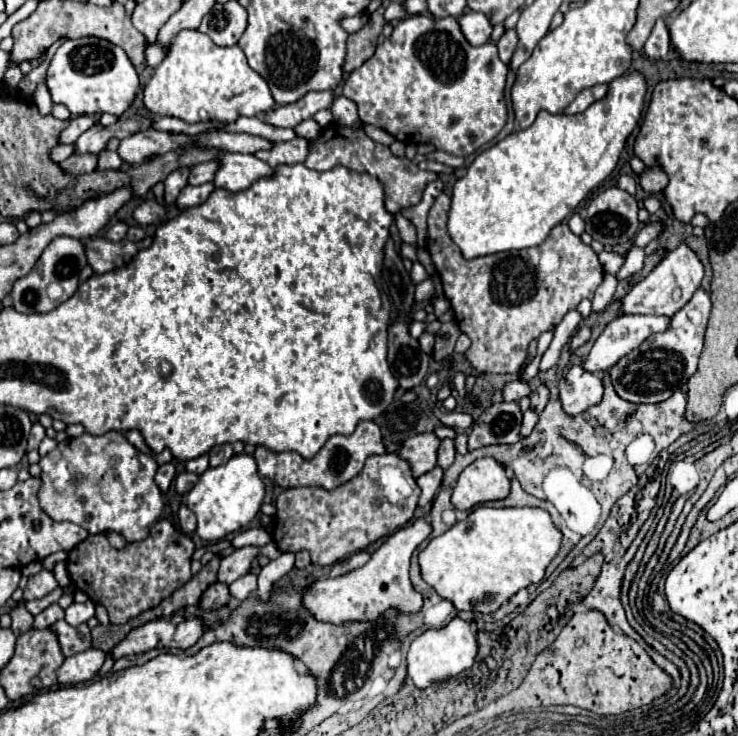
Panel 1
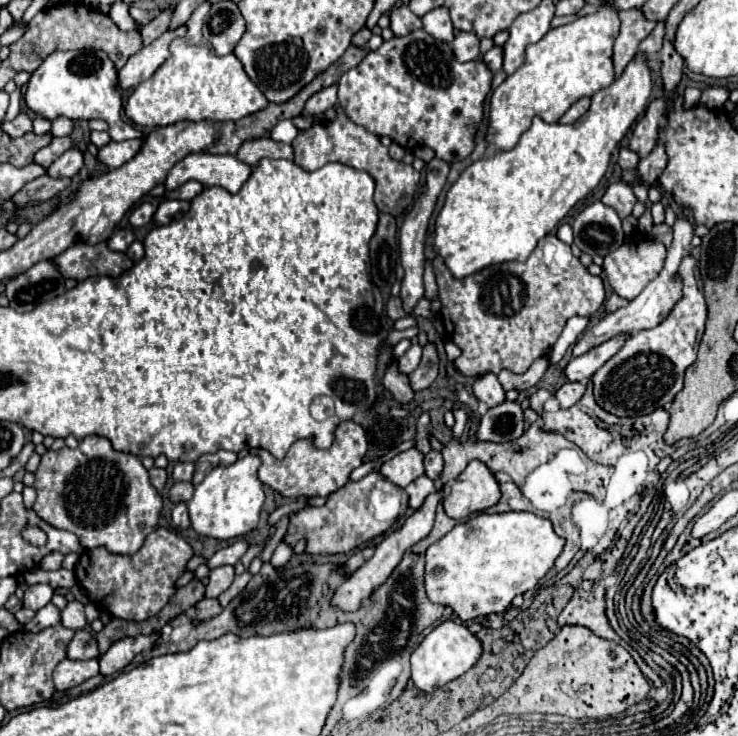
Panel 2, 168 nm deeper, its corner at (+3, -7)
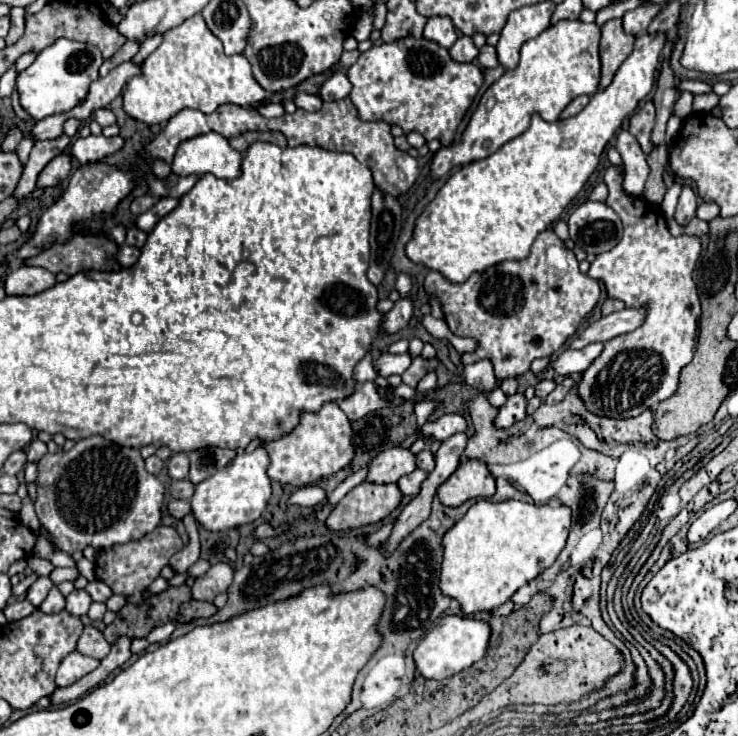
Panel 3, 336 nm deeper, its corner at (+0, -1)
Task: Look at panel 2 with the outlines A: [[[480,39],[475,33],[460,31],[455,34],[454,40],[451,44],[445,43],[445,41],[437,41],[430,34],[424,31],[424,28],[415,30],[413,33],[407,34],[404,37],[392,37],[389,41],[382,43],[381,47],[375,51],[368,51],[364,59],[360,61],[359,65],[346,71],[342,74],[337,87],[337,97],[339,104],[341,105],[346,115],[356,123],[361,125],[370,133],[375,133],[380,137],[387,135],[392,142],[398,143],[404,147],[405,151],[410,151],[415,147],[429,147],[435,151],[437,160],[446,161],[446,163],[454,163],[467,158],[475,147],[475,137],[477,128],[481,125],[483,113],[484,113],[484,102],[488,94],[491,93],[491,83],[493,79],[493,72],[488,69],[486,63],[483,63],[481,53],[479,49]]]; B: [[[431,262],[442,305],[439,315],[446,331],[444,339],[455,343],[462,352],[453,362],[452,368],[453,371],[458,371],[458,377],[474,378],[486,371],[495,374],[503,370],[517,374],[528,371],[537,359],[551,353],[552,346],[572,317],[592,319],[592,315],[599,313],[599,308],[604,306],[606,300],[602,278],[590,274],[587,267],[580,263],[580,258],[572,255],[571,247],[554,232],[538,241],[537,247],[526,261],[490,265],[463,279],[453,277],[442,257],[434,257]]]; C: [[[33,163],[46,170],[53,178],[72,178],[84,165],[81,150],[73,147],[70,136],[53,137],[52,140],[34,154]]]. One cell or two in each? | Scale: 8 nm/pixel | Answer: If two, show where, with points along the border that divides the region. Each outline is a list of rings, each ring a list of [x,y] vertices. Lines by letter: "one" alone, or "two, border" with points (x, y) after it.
A: two, border (451, 44), (450, 48), (453, 55), (459, 61), (479, 59)
B: one
C: two, border (72, 147), (58, 156), (47, 167), (47, 170)

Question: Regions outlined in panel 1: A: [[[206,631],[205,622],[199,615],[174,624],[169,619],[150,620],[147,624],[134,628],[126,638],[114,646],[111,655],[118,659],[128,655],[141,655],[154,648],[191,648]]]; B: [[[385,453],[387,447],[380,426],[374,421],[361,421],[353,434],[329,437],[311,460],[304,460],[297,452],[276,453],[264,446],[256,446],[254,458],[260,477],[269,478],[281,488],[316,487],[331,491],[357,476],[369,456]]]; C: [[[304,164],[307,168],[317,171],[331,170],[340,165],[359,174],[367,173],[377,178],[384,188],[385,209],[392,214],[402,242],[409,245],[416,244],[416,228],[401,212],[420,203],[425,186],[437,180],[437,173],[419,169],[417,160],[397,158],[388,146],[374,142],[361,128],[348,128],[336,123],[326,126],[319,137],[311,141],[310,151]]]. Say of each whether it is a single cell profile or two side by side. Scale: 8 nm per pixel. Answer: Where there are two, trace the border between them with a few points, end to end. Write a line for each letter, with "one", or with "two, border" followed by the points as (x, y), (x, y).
A: one
B: one
C: one

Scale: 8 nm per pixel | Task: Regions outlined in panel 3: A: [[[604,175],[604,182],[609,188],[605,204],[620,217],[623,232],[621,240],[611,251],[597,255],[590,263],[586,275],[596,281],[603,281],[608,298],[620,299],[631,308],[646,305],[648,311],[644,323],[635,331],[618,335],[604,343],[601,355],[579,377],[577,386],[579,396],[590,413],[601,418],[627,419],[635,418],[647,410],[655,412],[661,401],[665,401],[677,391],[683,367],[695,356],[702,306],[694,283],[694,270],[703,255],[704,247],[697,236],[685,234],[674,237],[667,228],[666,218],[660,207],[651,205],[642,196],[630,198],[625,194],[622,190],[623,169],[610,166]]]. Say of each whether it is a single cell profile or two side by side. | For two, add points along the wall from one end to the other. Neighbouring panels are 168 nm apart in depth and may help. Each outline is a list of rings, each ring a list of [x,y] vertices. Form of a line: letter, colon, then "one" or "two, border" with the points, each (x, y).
A: one

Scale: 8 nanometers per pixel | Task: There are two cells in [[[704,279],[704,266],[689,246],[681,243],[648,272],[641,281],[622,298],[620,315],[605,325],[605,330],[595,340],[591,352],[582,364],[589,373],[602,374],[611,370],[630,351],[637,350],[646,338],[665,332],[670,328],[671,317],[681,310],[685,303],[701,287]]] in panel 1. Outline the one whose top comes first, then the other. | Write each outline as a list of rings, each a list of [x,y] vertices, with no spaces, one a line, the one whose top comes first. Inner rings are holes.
[[[681,243],[662,257],[662,260],[641,281],[634,283],[631,291],[622,298],[620,313],[673,317],[701,287],[703,279],[704,266],[701,260],[689,246]]]
[[[620,313],[620,315],[615,316],[613,320],[605,325],[605,330],[595,340],[595,344],[593,344],[593,348],[590,350],[591,352],[589,352],[582,365],[589,373],[602,374],[608,372],[621,358],[629,354],[630,351],[637,350],[638,346],[641,346],[646,338],[668,330],[670,323],[671,317],[669,316]]]

